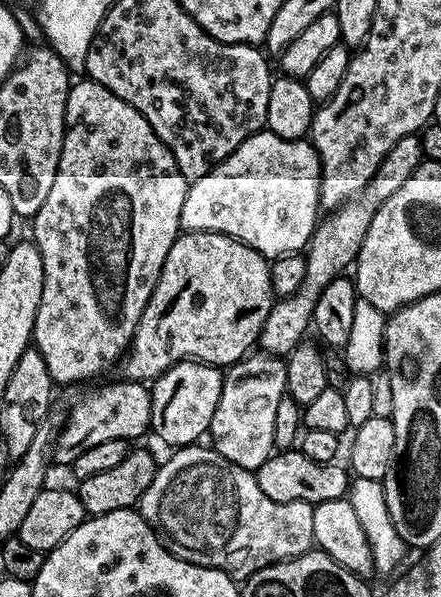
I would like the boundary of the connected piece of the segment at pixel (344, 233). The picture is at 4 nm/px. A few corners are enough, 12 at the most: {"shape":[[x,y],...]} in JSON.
{"shape":[[408,135],[375,177],[318,222],[307,273],[263,321],[262,352],[288,357],[313,307],[354,266],[375,213],[423,162]]}

